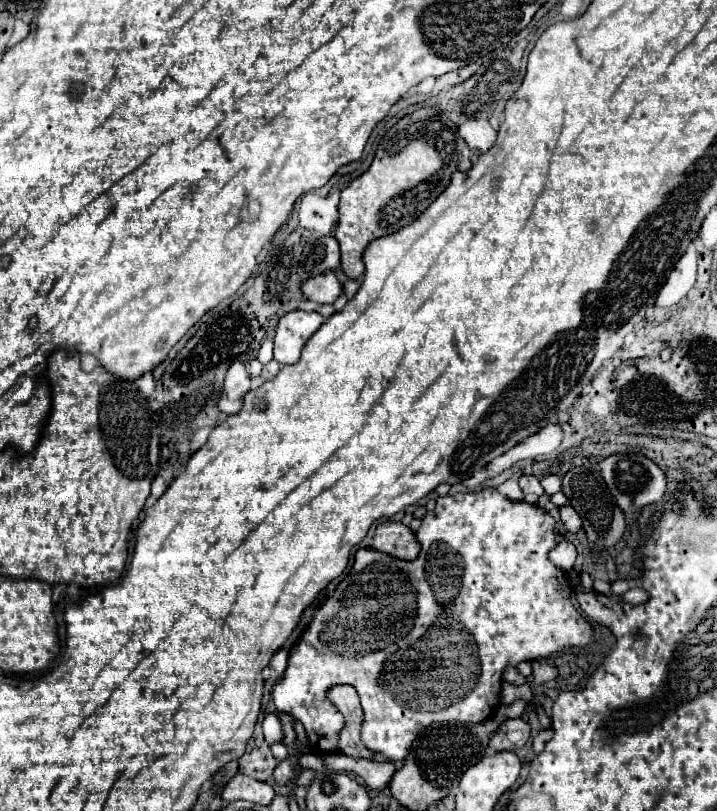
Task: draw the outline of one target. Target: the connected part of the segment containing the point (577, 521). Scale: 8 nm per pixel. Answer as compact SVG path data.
M561 506L561 508L559 508L559 514L561 514L563 526L565 526L569 532L577 534L579 528L581 528L581 518L579 518L579 514L577 514L571 506Z

